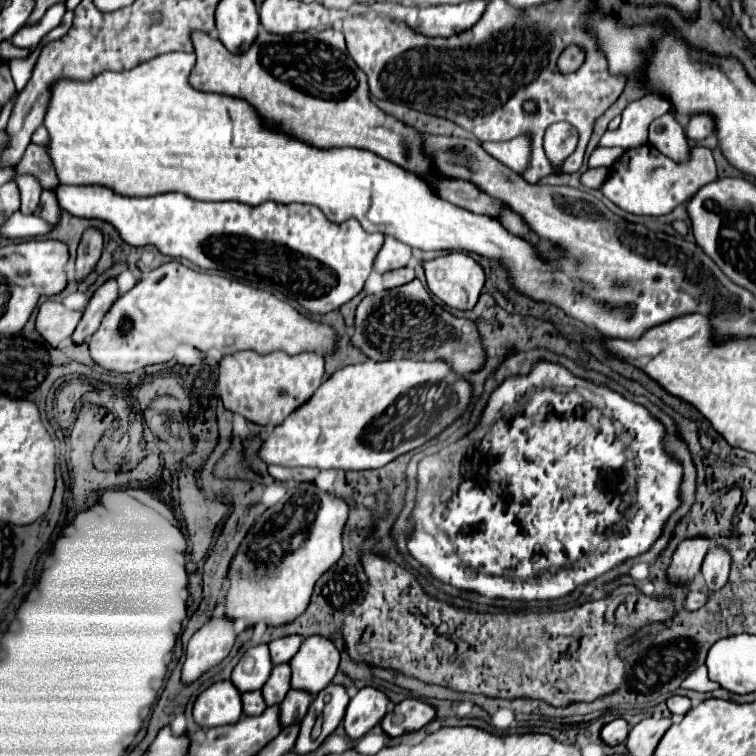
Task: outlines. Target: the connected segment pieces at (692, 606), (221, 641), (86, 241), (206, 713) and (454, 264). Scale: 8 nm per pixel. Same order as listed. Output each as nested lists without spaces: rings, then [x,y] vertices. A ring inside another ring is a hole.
[[[688,592],[686,600],[684,600],[684,608],[686,610],[698,610],[700,606],[704,606],[704,602],[706,602],[706,594],[702,594],[702,592]]]
[[[226,614],[210,616],[202,628],[194,632],[186,646],[186,662],[182,668],[182,680],[194,682],[202,672],[224,660],[236,640],[238,622]]]
[[[88,228],[82,234],[82,240],[78,246],[78,258],[76,258],[76,278],[78,280],[90,274],[100,254],[102,254],[102,232],[98,228]]]
[[[230,680],[214,682],[194,702],[194,720],[202,728],[234,724],[242,718],[240,692]]]
[[[450,252],[424,262],[428,288],[446,306],[470,310],[484,286],[482,266],[464,252]]]

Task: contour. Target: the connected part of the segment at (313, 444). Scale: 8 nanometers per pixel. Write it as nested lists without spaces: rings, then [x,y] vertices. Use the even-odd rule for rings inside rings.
[[[366,360],[362,364],[346,366],[334,372],[326,382],[322,382],[310,400],[306,400],[288,418],[284,418],[282,424],[274,426],[272,436],[268,436],[262,442],[258,458],[264,464],[278,464],[290,468],[294,466],[312,466],[318,470],[380,468],[394,460],[396,456],[422,446],[438,432],[442,432],[466,410],[468,402],[470,402],[470,384],[464,378],[454,376],[444,362]]]

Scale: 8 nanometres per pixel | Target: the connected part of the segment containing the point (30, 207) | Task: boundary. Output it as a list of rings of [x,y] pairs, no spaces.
[[[18,176],[16,182],[20,188],[20,196],[22,196],[20,210],[24,214],[34,214],[40,204],[40,192],[42,192],[40,180],[36,180],[36,176]]]

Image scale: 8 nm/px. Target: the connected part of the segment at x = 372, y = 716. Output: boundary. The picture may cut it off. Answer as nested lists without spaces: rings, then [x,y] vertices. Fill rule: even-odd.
[[[372,686],[362,688],[346,708],[346,716],[344,716],[346,734],[352,740],[364,736],[372,726],[376,726],[384,718],[388,710],[388,702],[390,700],[382,690],[376,690]]]

